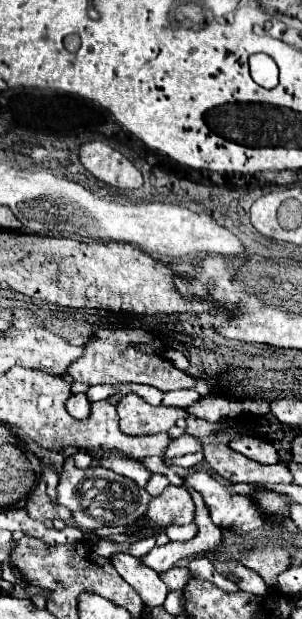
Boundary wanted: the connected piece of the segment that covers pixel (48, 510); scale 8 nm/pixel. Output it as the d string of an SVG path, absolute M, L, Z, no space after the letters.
M33 493L27 503L25 509L29 511L31 519L37 521L47 521L47 519L63 519L67 523L71 523L71 513L69 509L65 509L63 505L53 505L51 497L47 493Z

